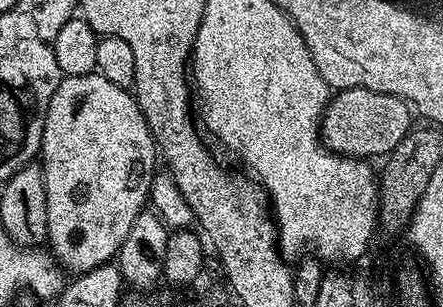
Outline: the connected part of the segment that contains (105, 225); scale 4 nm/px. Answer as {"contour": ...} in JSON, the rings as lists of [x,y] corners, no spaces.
{"contour":[[[96,72],[62,77],[47,108],[39,165],[47,192],[47,242],[54,257],[67,270],[74,270],[72,273],[78,276],[118,257],[131,224],[149,202],[157,162],[157,143],[136,97],[126,87],[111,84]]]}

